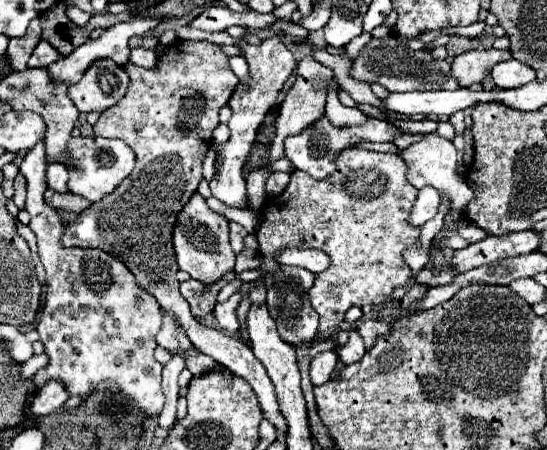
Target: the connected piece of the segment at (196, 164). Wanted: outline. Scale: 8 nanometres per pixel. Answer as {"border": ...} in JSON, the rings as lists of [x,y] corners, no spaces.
{"border":[[[174,41],[172,45],[164,47],[154,69],[144,69],[144,67],[138,67],[132,63],[124,65],[124,71],[130,77],[128,91],[118,101],[118,105],[110,107],[110,111],[104,111],[100,115],[98,123],[94,125],[94,133],[102,135],[106,139],[122,139],[124,143],[128,143],[128,147],[136,153],[136,167],[130,173],[130,177],[124,179],[112,195],[106,195],[106,199],[92,203],[86,211],[80,213],[80,217],[74,223],[70,223],[66,227],[66,231],[62,235],[62,245],[64,247],[94,247],[94,249],[102,249],[102,251],[114,255],[116,259],[120,259],[132,271],[132,275],[136,277],[136,283],[142,289],[146,289],[152,297],[156,297],[156,301],[160,303],[162,309],[166,309],[178,317],[178,323],[182,325],[182,329],[188,335],[188,339],[192,341],[192,345],[200,353],[210,355],[216,363],[220,363],[234,375],[242,377],[254,389],[264,419],[270,421],[280,433],[286,433],[286,429],[288,429],[286,419],[280,413],[274,385],[270,383],[270,377],[266,375],[266,369],[262,367],[262,363],[258,363],[258,359],[254,359],[254,353],[250,351],[250,347],[246,347],[236,337],[200,325],[192,317],[188,301],[180,295],[180,283],[176,279],[178,263],[176,263],[174,245],[172,245],[172,231],[174,231],[178,213],[186,207],[186,203],[190,201],[190,197],[194,195],[194,191],[202,179],[202,161],[204,161],[206,151],[212,145],[212,131],[220,123],[218,111],[220,111],[220,107],[224,107],[228,103],[228,99],[232,97],[232,93],[238,85],[238,77],[230,69],[228,59],[230,57],[222,51],[220,45],[214,45],[208,41]]]}

